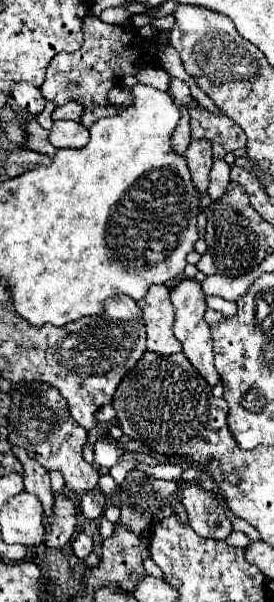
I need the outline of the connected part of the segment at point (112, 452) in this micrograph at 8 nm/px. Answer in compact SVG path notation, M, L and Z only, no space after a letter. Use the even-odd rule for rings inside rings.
M98 441L94 447L94 461L104 467L114 467L122 455L126 455L128 449L122 443L106 443Z

